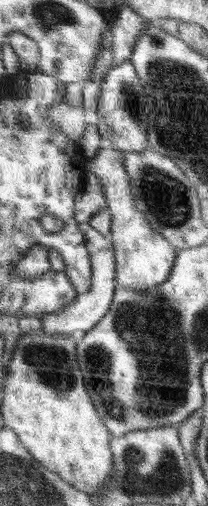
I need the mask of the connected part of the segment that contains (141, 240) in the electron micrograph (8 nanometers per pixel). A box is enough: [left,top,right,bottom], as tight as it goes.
[87,147,176,290]

